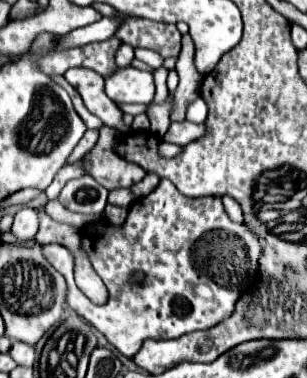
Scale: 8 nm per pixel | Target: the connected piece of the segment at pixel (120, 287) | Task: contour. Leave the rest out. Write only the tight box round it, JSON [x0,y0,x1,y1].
[41,181,259,357]

